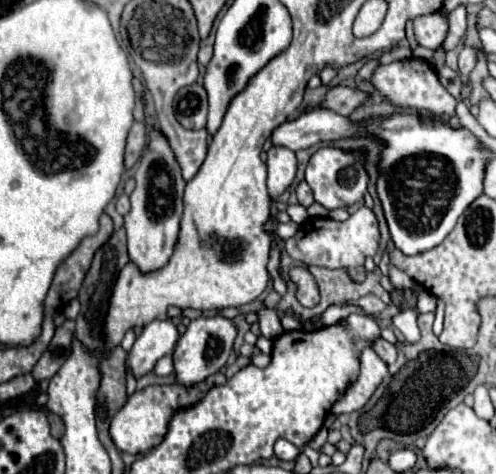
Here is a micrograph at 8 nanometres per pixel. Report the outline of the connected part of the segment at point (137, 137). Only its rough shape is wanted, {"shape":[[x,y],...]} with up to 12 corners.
{"shape":[[134,122],[126,142],[124,168],[130,170],[146,146],[146,124]]}

